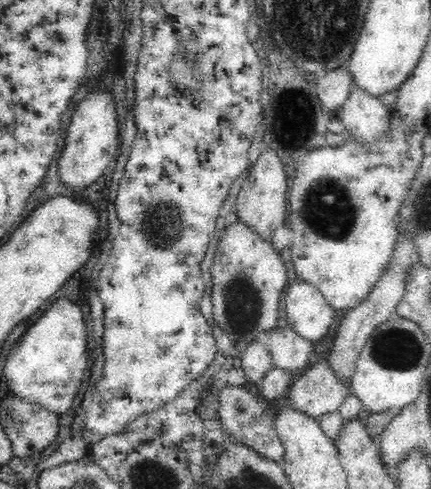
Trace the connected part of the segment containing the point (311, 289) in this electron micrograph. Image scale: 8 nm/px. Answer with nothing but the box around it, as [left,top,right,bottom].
[286,280,334,342]

